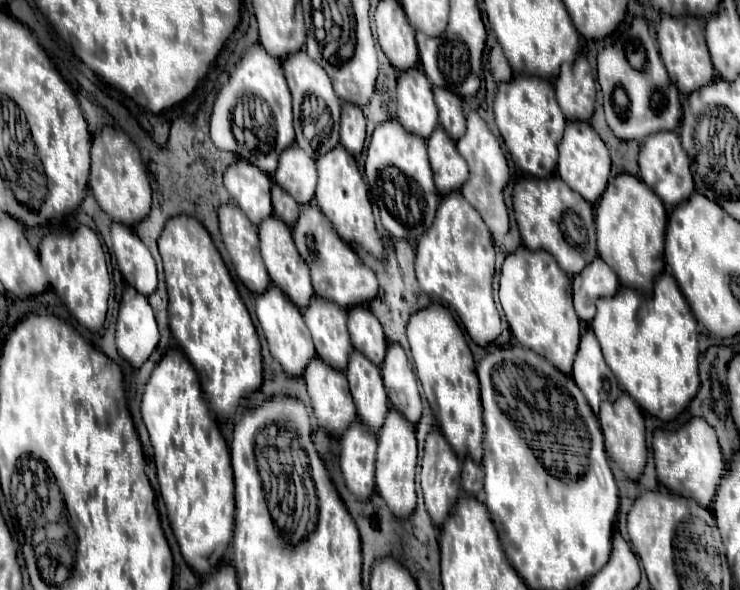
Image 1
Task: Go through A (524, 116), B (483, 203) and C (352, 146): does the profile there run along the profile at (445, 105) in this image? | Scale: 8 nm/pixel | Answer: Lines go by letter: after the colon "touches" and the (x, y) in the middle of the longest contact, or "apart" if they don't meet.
A: apart
B: touches (465, 126)
C: apart

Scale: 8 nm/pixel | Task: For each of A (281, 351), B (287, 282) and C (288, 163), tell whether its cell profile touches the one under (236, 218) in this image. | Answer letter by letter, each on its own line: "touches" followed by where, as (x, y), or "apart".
A: touches (265, 290)
B: touches (261, 255)
C: apart

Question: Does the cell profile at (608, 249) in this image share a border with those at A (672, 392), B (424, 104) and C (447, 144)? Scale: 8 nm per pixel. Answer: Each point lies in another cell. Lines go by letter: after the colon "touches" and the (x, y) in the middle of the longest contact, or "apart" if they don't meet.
A: touches (640, 291)
B: apart
C: apart

